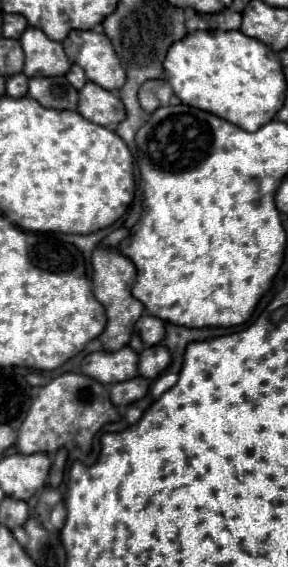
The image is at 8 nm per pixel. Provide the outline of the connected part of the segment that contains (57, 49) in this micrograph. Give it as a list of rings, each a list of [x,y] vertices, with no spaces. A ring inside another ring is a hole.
[[[28,27],[20,37],[26,63],[24,75],[28,77],[56,77],[64,75],[70,69],[70,61],[62,49],[62,43],[52,41],[44,35],[44,31],[36,27]]]

